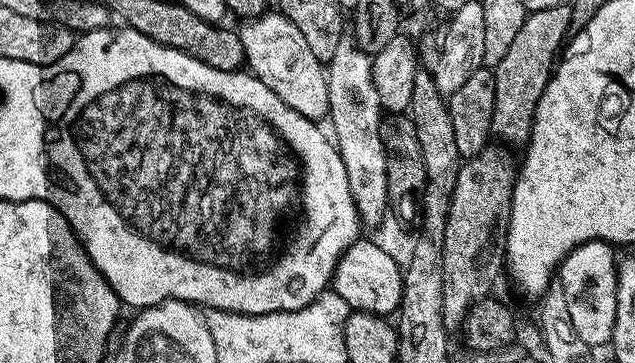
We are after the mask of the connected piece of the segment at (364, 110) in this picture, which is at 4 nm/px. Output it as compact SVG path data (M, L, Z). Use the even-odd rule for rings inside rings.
M346 36L338 44L338 52L334 52L334 60L326 63L326 73L328 76L328 118L330 123L332 122L331 133L334 135L336 149L342 156L342 164L346 164L346 180L349 180L351 196L360 221L365 227L375 228L390 207L388 205L388 154L384 150L380 135L382 107L378 100L378 92L374 89L372 58L357 46L355 37Z

